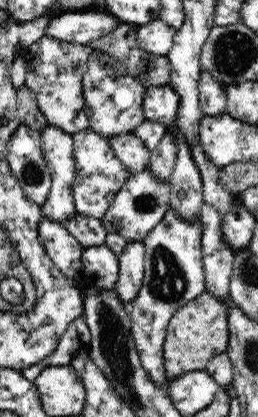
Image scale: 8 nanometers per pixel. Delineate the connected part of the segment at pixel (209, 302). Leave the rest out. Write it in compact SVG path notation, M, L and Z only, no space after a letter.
M204 292L172 315L164 332L164 369L168 382L193 371L205 371L208 362L228 346L227 306L212 294Z

